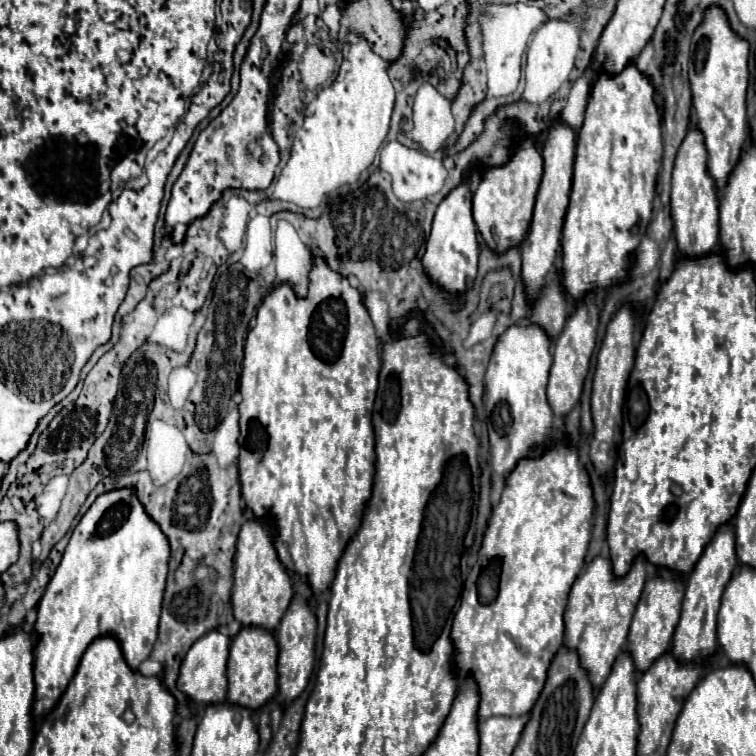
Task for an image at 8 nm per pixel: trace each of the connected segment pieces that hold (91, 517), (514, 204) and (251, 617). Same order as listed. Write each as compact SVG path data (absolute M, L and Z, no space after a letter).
M128 489L108 491L92 503L92 507L84 513L80 523L72 531L62 561L36 607L38 619L34 631L38 633L38 643L34 647L34 663L32 663L34 683L36 683L32 717L36 721L48 715L58 705L60 697L64 695L68 683L72 681L78 669L84 651L94 639L104 635L116 637L122 655L132 671L138 671L140 663L152 655L154 641L158 637L158 621L160 621L160 607L166 585L166 573L168 573L168 557L170 557L168 539L162 535L160 527L156 527L156 523L152 523L152 519L144 515L144 507L136 499L134 491Z
M534 139L522 141L520 149L512 157L506 167L486 169L482 173L482 181L472 199L474 223L480 231L482 241L498 255L506 253L512 247L518 247L528 235L534 203L538 195L538 187L542 181L542 155L534 143Z
M256 519L244 523L238 535L234 563L234 587L232 587L234 617L244 627L260 627L264 631L274 631L292 603L294 597L292 587L294 587L292 577L280 563L276 549L272 545L272 527Z

